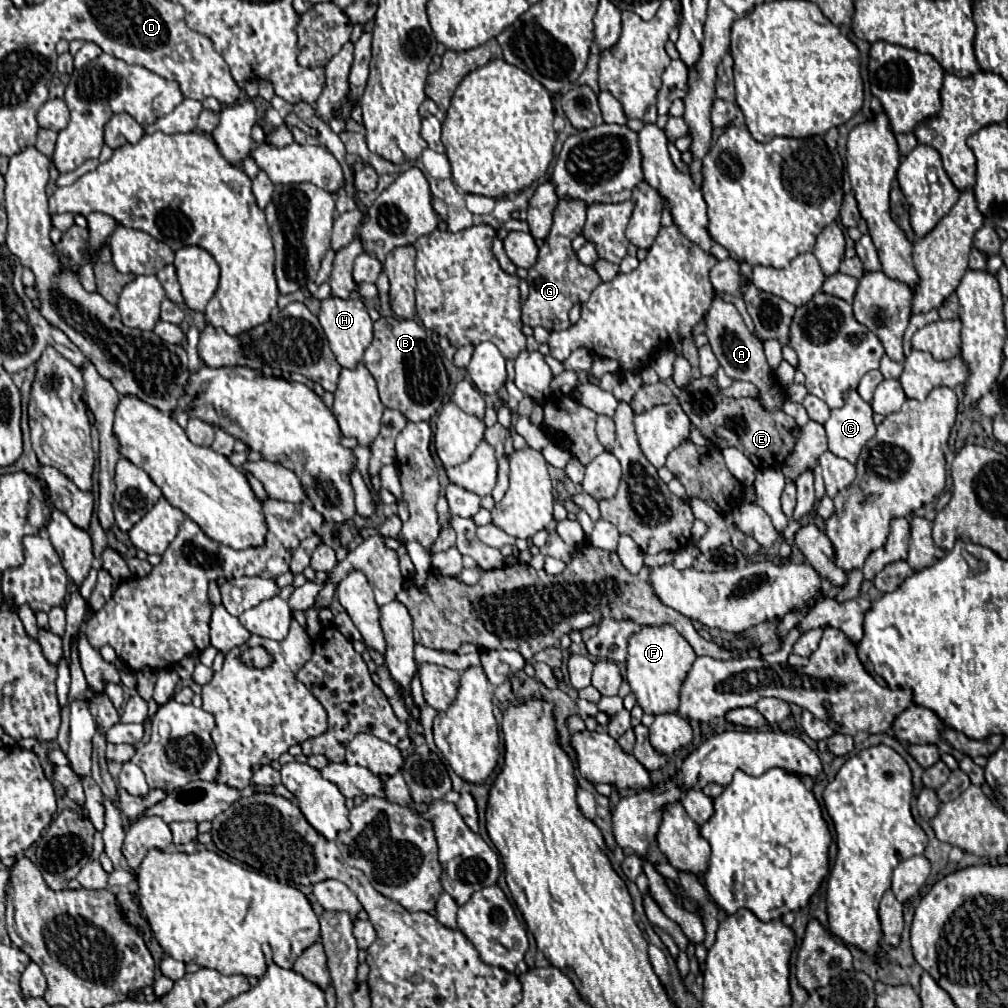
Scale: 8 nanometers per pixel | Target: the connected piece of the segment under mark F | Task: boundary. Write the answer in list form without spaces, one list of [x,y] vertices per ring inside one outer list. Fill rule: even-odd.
[[[641,626],[639,632],[635,632],[629,638],[629,656],[627,656],[627,682],[637,696],[639,706],[647,714],[665,714],[665,712],[677,712],[679,706],[679,686],[687,672],[691,670],[691,664],[695,662],[695,652],[691,650],[691,644],[671,626]]]

